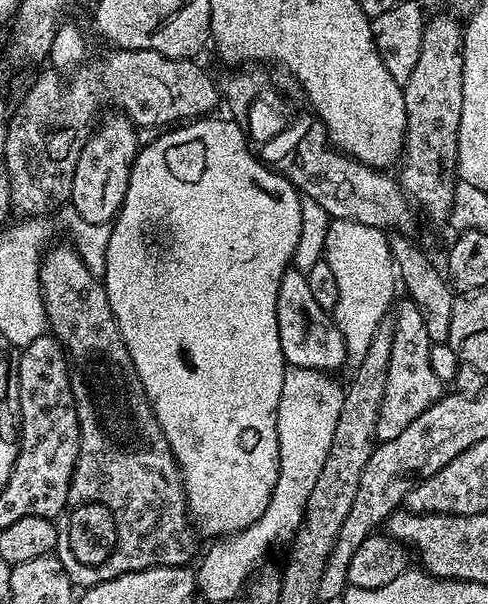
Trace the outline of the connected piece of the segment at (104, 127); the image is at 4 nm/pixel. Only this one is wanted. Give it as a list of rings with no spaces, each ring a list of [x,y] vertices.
[[[105,115],[99,121],[92,137],[86,142],[86,146],[78,158],[78,166],[74,170],[70,208],[76,211],[73,213],[79,219],[91,224],[111,225],[112,221],[116,219],[116,215],[119,214],[120,208],[124,204],[132,164],[136,161],[138,129],[127,116],[115,115]]]

